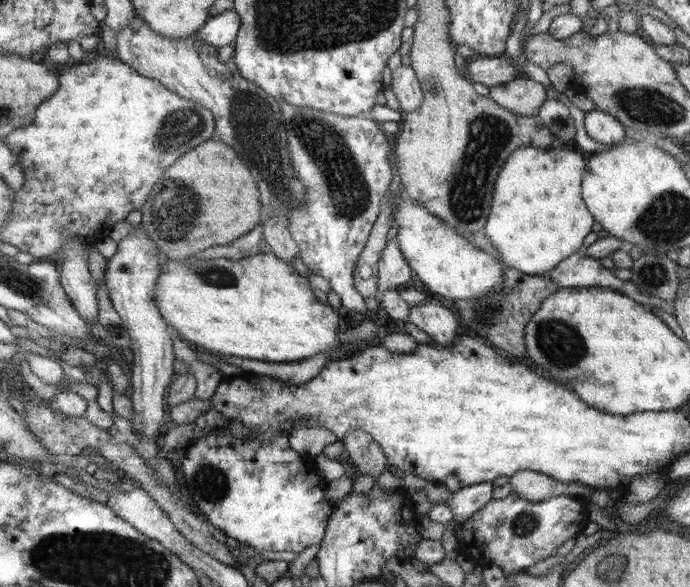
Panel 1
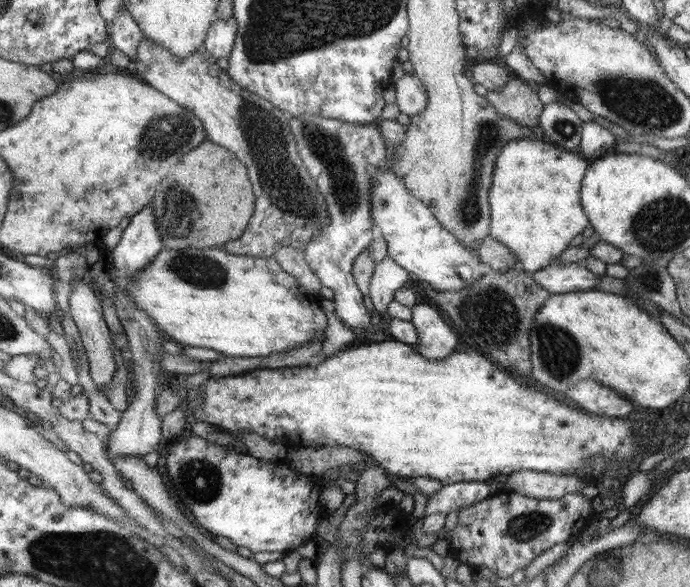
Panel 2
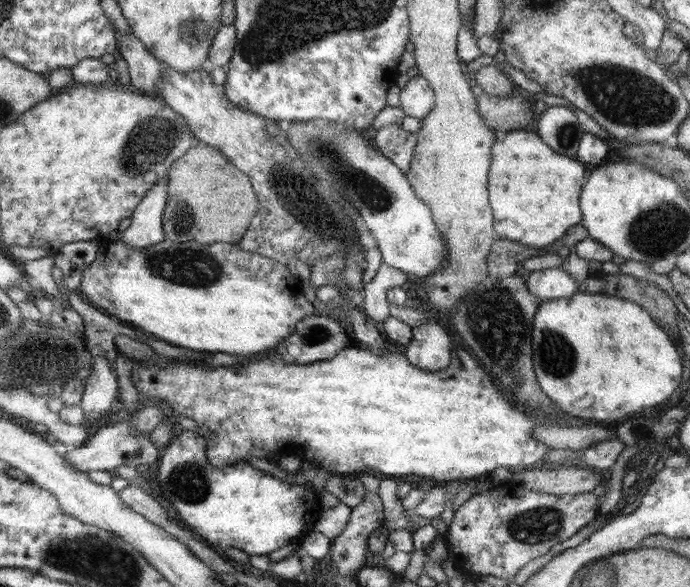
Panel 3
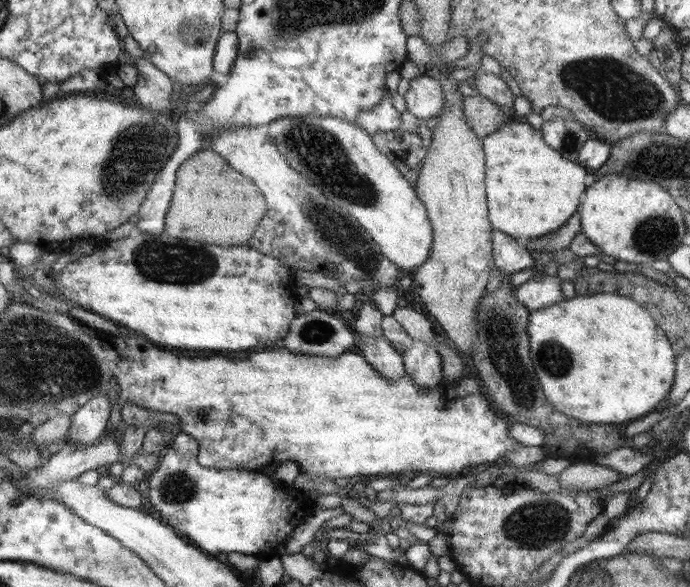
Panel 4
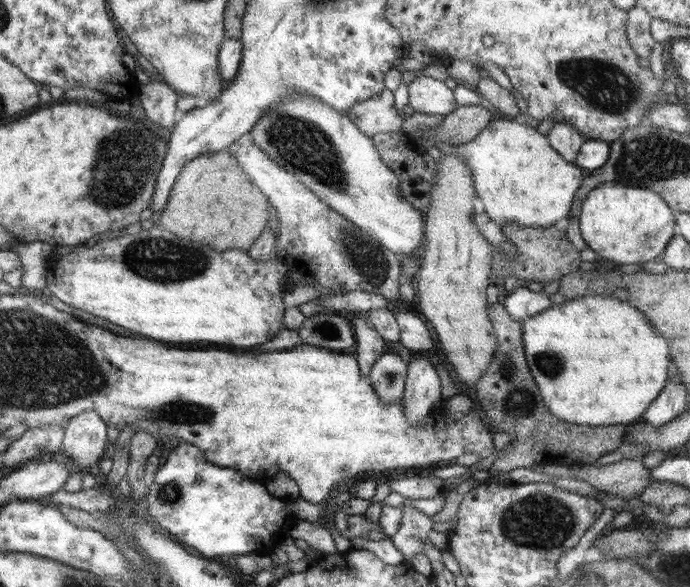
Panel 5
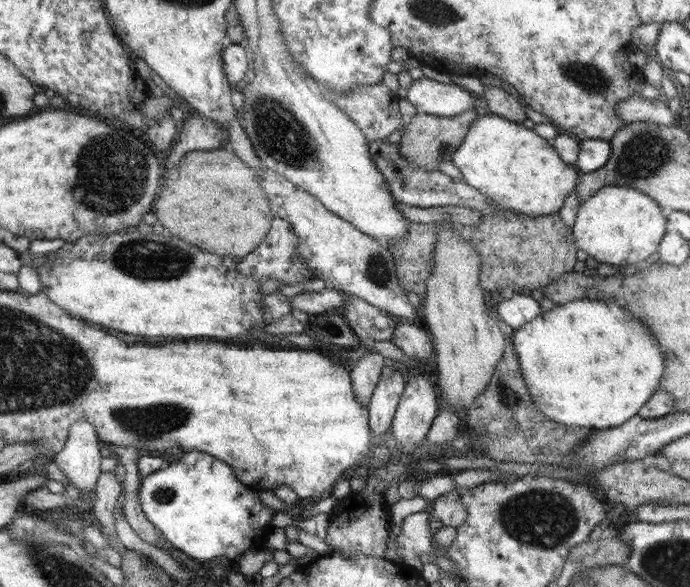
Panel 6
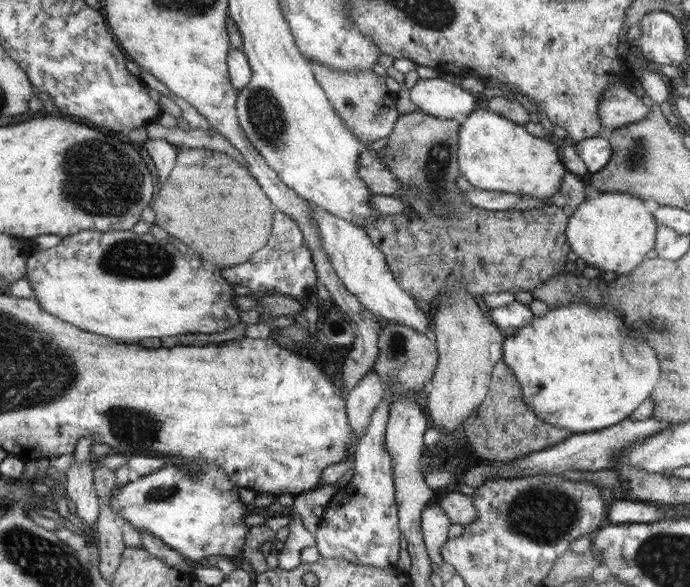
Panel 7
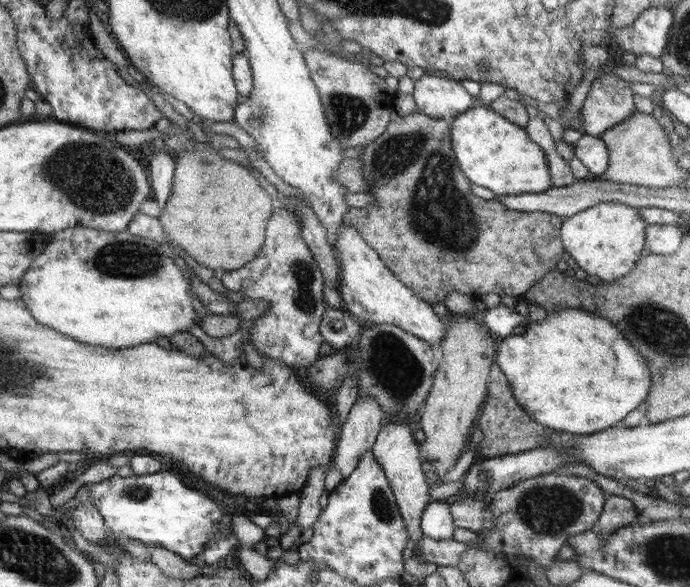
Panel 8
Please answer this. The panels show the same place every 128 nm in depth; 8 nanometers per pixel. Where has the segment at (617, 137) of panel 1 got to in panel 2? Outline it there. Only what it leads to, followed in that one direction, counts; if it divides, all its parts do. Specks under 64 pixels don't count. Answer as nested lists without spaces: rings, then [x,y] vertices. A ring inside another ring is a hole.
[[[595,121],[583,122],[578,148],[580,156],[592,161],[600,159],[615,144],[615,137],[610,130]]]

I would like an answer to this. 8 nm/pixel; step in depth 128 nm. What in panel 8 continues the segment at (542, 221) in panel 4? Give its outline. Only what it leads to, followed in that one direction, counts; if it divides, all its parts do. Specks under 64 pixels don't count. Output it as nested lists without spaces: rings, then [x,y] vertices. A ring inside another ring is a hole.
[[[476,105],[462,115],[455,116],[451,121],[451,140],[453,151],[457,157],[457,163],[462,172],[471,182],[484,188],[489,188],[496,195],[517,195],[524,193],[541,193],[553,186],[544,151],[530,140],[525,128],[514,124],[501,113],[493,109]]]

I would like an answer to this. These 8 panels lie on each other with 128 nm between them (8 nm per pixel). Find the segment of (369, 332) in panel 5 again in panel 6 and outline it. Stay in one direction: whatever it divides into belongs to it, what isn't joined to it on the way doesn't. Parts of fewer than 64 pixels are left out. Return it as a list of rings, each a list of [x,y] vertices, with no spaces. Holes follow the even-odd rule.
[[[369,351],[352,368],[351,377],[354,389],[356,389],[357,400],[360,400],[361,404],[368,404],[370,402],[372,393],[375,391],[386,362],[387,360],[380,354],[372,354]]]

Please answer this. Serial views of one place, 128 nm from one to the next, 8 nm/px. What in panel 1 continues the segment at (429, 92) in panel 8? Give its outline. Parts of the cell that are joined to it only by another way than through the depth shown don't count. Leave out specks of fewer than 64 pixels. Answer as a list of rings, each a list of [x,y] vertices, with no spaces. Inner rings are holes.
[[[402,66],[394,70],[391,85],[399,100],[400,110],[407,113],[416,111],[424,102],[424,89],[412,67]]]

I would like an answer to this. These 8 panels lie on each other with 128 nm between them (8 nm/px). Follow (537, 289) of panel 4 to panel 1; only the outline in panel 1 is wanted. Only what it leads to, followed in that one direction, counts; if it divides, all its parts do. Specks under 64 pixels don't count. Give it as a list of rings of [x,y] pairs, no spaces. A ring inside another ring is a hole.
[[[575,253],[554,267],[547,278],[556,283],[560,289],[579,287],[603,287],[614,289],[642,304],[662,306],[663,300],[644,296],[630,281],[616,278],[613,271],[602,265],[600,260],[584,253]]]

